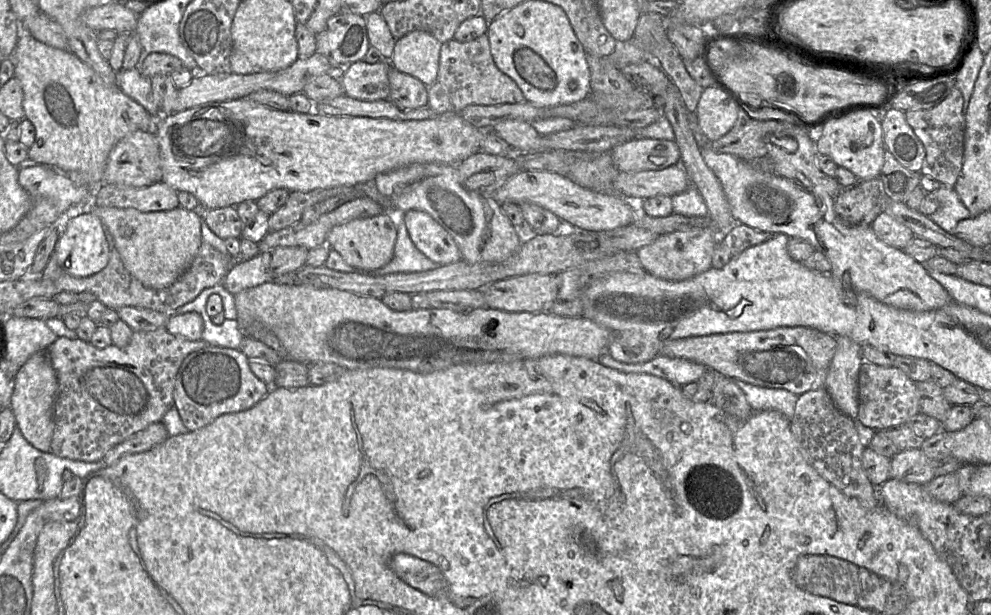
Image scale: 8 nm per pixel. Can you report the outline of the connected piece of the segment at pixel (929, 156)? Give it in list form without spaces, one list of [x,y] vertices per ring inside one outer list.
[[[957,86],[938,105],[905,112],[906,120],[925,147],[921,174],[930,176],[942,185],[954,188],[962,170],[965,146],[964,98]]]

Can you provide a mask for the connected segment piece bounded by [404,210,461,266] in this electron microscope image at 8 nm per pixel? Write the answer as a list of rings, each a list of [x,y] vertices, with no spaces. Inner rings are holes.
[[[409,210],[405,224],[415,246],[430,260],[444,266],[461,260],[461,253],[451,235],[429,214]]]

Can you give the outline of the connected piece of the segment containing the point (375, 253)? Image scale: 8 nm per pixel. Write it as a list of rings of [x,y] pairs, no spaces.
[[[381,213],[377,216],[354,219],[348,223],[337,225],[329,232],[326,244],[340,253],[344,261],[364,270],[374,270],[388,264],[394,255],[397,228],[392,218]]]

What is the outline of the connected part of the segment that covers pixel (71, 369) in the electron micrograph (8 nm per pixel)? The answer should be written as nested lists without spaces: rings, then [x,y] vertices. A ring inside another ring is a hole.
[[[166,328],[134,332],[130,343],[123,348],[111,344],[99,349],[78,338],[57,337],[45,350],[58,381],[50,452],[60,458],[97,462],[117,444],[150,424],[160,422],[173,407],[175,380],[182,362],[192,352],[208,345],[204,340],[190,341],[174,336]]]

